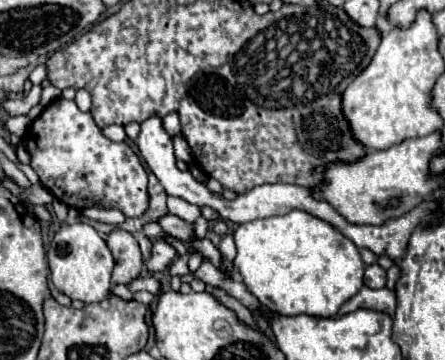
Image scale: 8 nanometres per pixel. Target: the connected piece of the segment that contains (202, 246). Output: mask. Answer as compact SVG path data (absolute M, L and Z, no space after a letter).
M202 238L202 240L196 240L196 242L192 242L190 244L202 258L208 258L216 268L222 268L220 264L222 264L222 256L220 256L220 252L218 252L218 248L214 248L214 244L210 242L210 240L206 240L206 238Z

